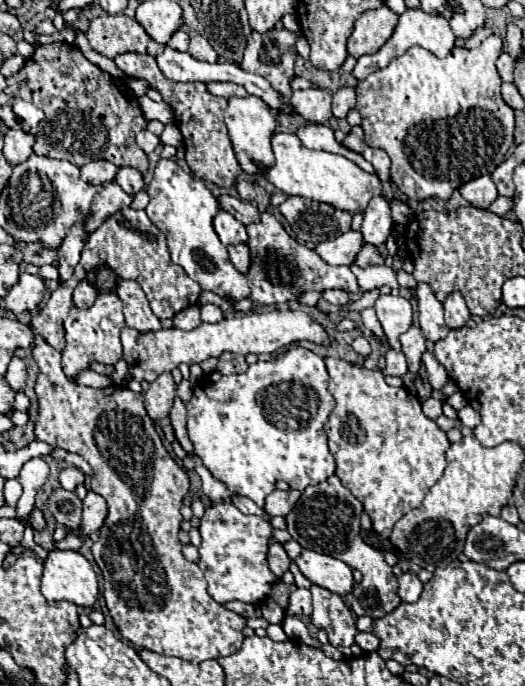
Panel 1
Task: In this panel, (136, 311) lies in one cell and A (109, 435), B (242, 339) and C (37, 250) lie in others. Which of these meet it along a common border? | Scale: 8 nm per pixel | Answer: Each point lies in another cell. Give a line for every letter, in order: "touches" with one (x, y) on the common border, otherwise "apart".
A: apart
B: touches (143, 332)
C: apart

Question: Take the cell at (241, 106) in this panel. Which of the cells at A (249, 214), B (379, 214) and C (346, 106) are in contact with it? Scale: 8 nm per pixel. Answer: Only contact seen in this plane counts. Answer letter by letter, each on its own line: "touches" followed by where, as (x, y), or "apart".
A: apart
B: apart
C: apart

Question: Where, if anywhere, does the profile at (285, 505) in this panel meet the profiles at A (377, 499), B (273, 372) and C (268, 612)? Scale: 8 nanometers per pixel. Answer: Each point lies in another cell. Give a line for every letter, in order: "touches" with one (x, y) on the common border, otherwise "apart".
A: apart
B: touches (266, 496)
C: apart

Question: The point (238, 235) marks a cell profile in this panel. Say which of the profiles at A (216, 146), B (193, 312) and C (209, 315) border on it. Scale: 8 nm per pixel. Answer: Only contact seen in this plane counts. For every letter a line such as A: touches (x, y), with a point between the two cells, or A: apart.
A: apart
B: apart
C: apart

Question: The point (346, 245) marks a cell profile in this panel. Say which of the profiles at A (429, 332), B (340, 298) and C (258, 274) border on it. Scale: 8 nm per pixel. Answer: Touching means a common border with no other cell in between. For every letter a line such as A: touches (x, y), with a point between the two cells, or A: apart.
A: apart
B: apart
C: touches (327, 262)

